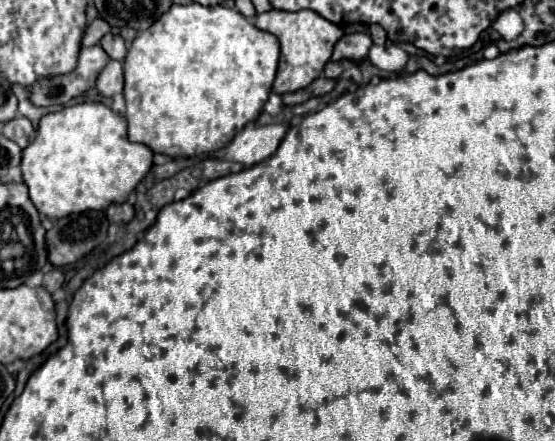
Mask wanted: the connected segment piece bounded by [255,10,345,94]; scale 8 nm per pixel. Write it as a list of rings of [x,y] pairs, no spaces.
[[[269,10],[269,12],[257,14],[255,26],[265,30],[265,32],[271,32],[273,36],[277,36],[279,44],[281,44],[279,70],[277,70],[277,78],[273,82],[275,94],[297,92],[301,88],[307,88],[323,72],[323,66],[329,62],[329,58],[333,54],[333,46],[345,34],[343,28],[325,20],[323,16],[319,16],[313,10],[299,10],[299,12]]]

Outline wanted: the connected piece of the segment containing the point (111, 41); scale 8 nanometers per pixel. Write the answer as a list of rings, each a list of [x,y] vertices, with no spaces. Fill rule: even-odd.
[[[105,34],[101,38],[101,48],[105,48],[105,52],[109,54],[109,58],[113,60],[123,60],[127,56],[127,48],[125,48],[125,42],[119,34]]]

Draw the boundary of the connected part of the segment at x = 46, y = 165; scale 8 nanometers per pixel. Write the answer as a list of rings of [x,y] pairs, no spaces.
[[[101,102],[75,104],[43,116],[37,136],[23,150],[21,160],[31,202],[41,214],[53,220],[73,212],[105,210],[113,202],[125,202],[151,166],[151,148],[131,142],[127,138],[125,118]]]

